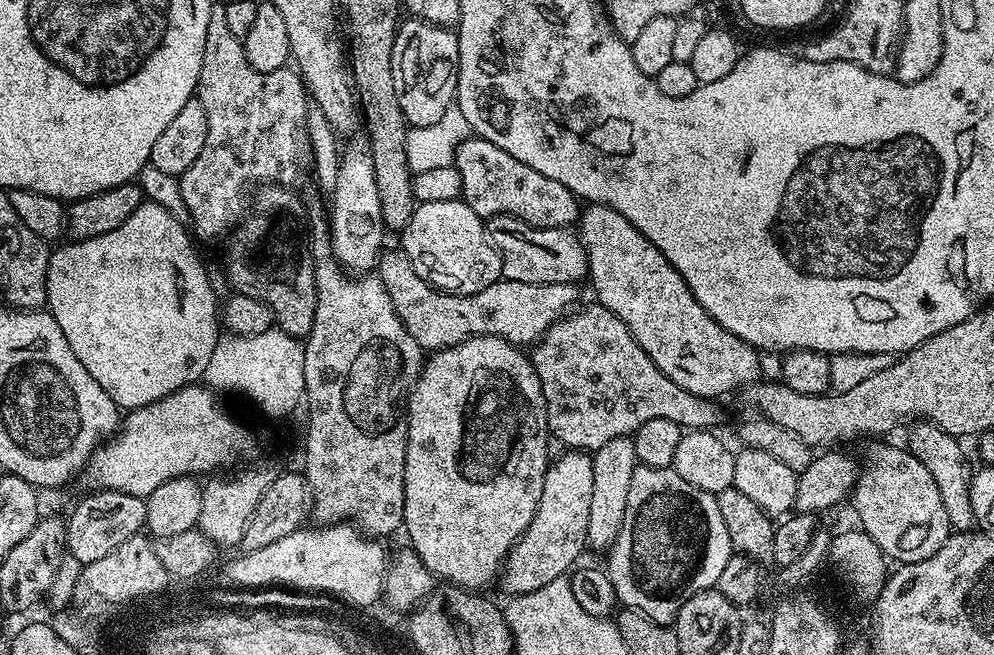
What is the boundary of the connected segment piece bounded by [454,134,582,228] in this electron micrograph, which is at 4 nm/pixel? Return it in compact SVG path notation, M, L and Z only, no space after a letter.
M469 135L458 146L454 166L462 178L460 195L464 203L482 218L513 216L529 228L572 228L579 221L582 204L571 190L554 178L546 178L546 174L538 174L526 162L518 162L494 142Z

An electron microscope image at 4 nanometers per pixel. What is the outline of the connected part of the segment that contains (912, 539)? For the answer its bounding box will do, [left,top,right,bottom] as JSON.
[850,442,954,565]

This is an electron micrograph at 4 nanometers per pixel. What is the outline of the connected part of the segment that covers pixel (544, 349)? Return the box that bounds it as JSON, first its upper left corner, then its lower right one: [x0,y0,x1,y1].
[530,302,724,454]

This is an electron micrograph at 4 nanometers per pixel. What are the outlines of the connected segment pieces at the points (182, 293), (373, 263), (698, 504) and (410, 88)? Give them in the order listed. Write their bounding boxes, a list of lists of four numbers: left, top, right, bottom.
[[46,202,222,410],[330,135,385,274],[606,464,734,625],[392,19,460,127]]

